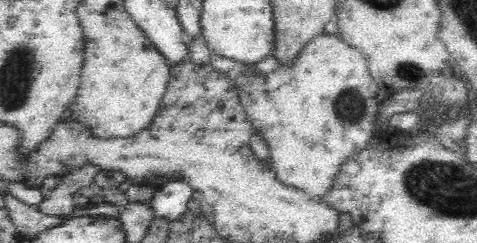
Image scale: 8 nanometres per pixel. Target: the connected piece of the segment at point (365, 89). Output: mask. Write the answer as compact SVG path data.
M338 35L313 36L309 43L287 65L270 72L257 72L255 66L237 63L227 73L238 88L241 104L245 106L254 133L260 135L269 150L270 167L277 173L277 181L306 193L308 198L321 199L343 160L354 151L363 149L375 129L379 109L379 84L367 69L366 56L347 45Z

